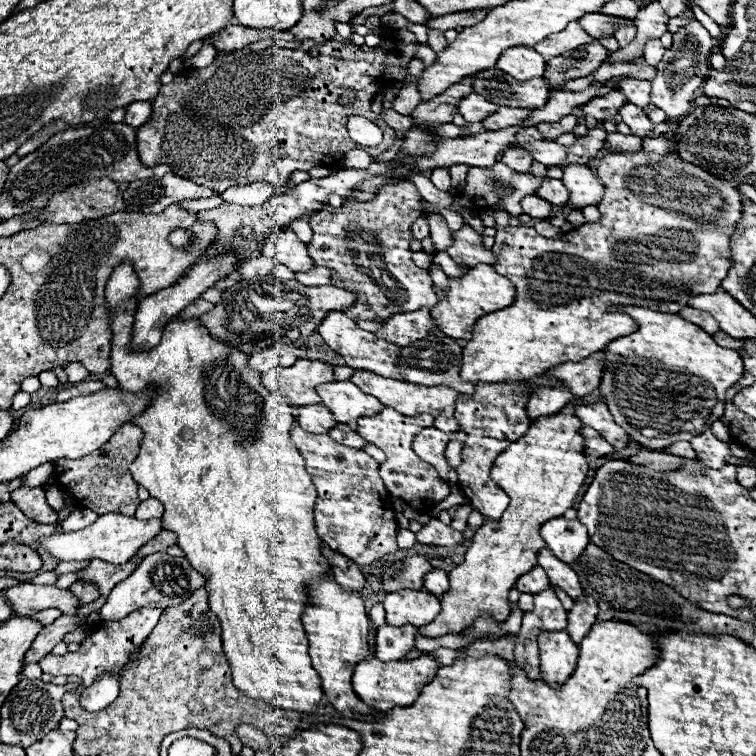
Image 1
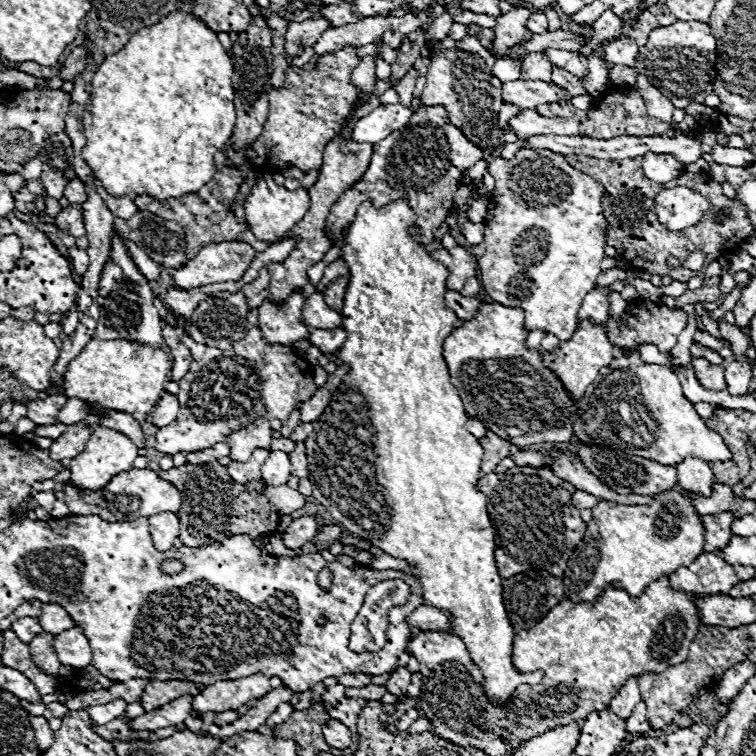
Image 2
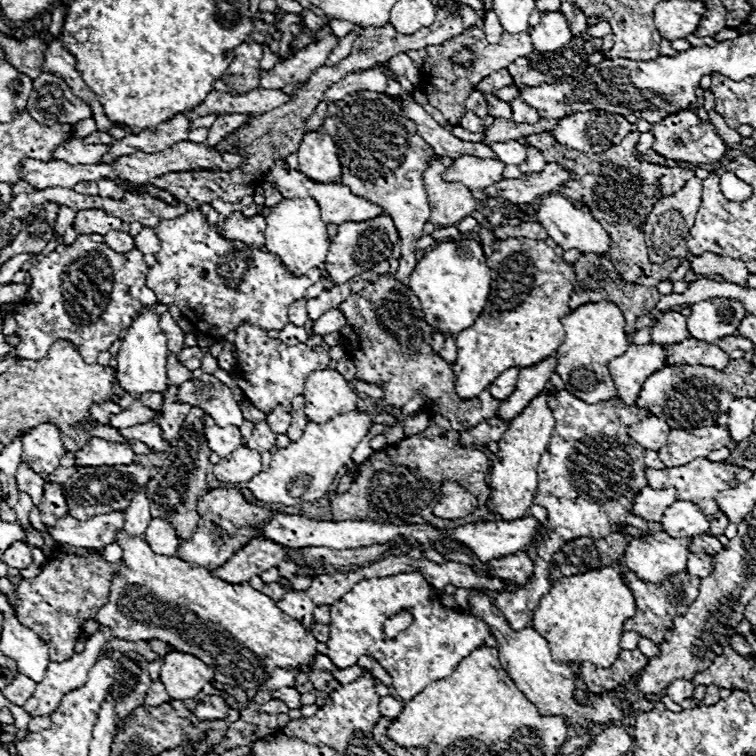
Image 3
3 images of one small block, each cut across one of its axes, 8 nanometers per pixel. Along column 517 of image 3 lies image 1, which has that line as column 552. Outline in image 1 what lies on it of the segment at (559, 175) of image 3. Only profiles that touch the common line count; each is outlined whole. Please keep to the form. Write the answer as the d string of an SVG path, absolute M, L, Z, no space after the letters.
M546 178L540 188L536 190L536 194L540 198L544 198L546 202L550 202L552 206L566 206L568 204L568 190L564 188L562 180L554 180L554 178Z

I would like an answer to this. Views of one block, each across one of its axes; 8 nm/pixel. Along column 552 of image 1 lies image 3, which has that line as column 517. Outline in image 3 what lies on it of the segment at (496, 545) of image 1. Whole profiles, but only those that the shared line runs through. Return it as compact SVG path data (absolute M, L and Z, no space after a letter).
M540 392L538 398L532 398L532 404L524 408L512 422L504 438L498 442L500 450L496 452L496 462L492 468L492 494L488 498L488 508L498 512L504 520L512 518L540 518L540 522L546 522L546 508L534 504L534 496L538 490L538 476L536 468L540 462L542 452L548 446L552 428L554 428L554 416L548 406L548 394Z

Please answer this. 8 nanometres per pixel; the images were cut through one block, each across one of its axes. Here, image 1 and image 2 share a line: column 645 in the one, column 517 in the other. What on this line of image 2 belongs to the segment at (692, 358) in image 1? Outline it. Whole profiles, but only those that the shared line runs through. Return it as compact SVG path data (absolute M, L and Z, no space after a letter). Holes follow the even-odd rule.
M482 302L478 314L472 320L464 320L464 324L460 328L454 328L452 334L444 340L442 354L448 364L452 384L458 388L458 396L462 398L468 416L478 418L480 422L484 422L488 430L516 444L518 448L540 444L540 442L570 442L574 420L576 420L576 402L566 394L556 374L544 368L542 356L538 352L530 352L524 346L526 334L528 332L524 330L524 310L502 306L498 302ZM520 392L526 398L530 400L534 398L540 402L520 402Z

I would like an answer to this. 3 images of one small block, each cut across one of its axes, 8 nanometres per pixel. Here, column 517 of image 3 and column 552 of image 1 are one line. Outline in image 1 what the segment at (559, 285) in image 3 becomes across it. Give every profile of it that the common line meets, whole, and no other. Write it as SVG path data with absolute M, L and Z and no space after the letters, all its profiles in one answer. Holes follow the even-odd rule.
M612 152L606 154L596 170L600 182L604 182L606 194L598 204L600 210L600 220L598 222L586 222L584 226L556 236L556 238L544 238L540 236L534 228L528 226L496 226L496 244L492 246L492 254L496 258L494 270L502 276L506 276L514 288L516 288L516 298L514 302L500 310L500 312L492 312L488 316L482 316L480 320L476 320L474 328L472 328L472 338L466 342L466 346L462 348L462 368L460 368L460 378L464 382L506 382L506 380L528 380L528 378L536 378L542 376L546 370L560 366L564 362L580 362L584 358L588 358L590 354L604 350L608 342L624 336L624 334L632 334L638 329L638 325L628 314L622 312L610 311L612 304L624 304L624 306L644 306L644 308L652 308L652 310L660 310L660 312L678 312L684 308L686 300L692 294L714 294L716 288L720 286L720 282L726 276L726 270L730 268L730 246L728 240L734 232L736 222L740 220L740 212L742 212L742 194L736 192L736 188L720 178L714 178L712 174L704 172L702 168L682 162L678 156L658 156L658 154L644 154L644 152ZM632 278L650 278L650 280L658 280L660 284L672 288L672 290L662 290L662 296L632 296Z

